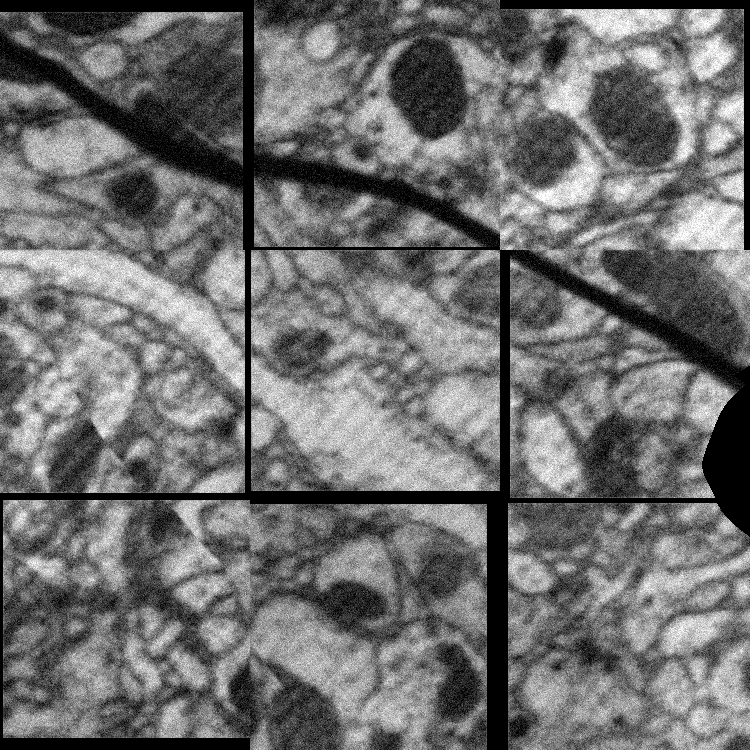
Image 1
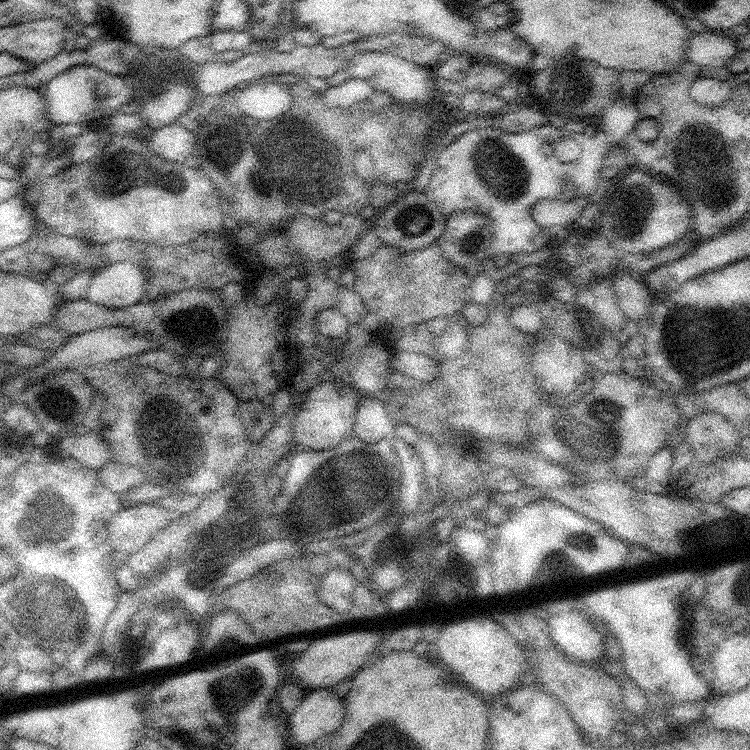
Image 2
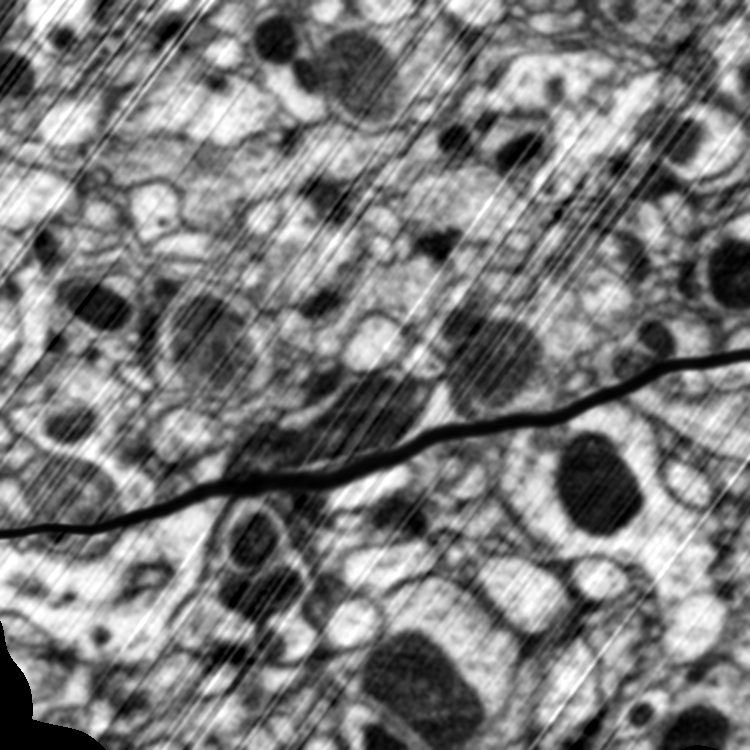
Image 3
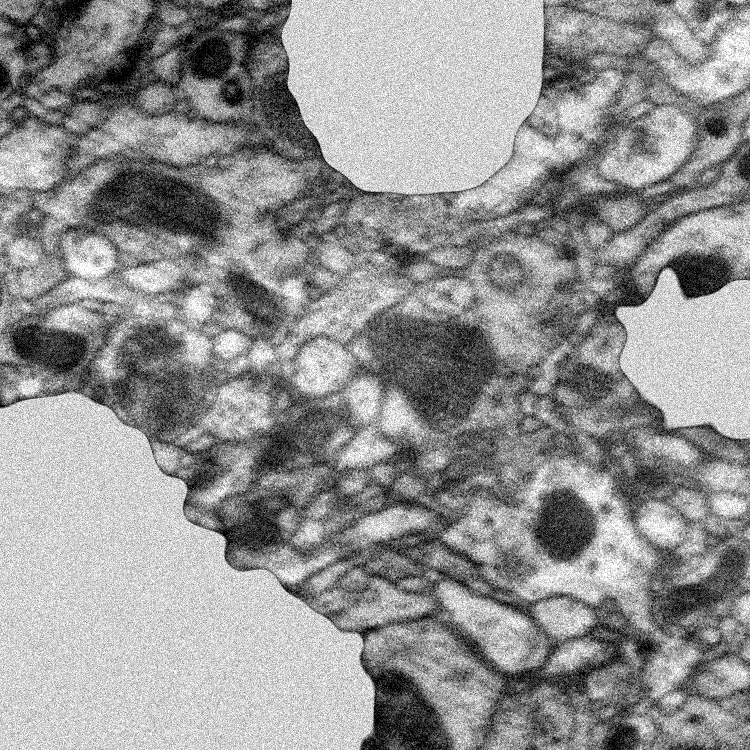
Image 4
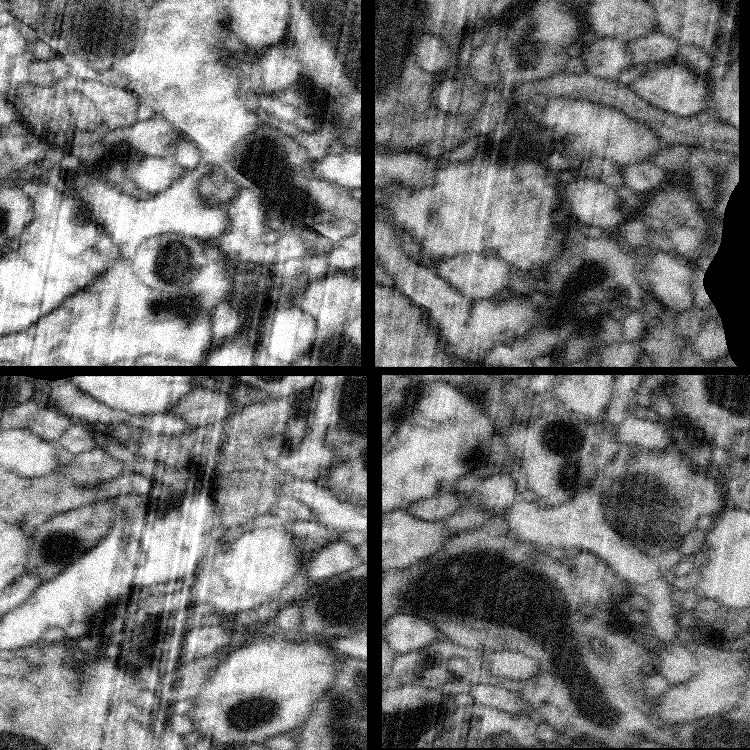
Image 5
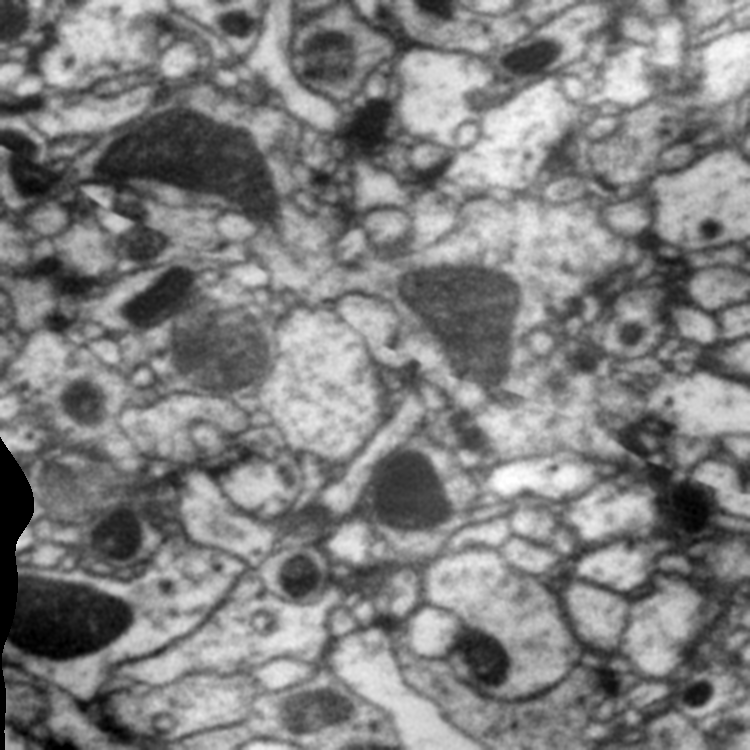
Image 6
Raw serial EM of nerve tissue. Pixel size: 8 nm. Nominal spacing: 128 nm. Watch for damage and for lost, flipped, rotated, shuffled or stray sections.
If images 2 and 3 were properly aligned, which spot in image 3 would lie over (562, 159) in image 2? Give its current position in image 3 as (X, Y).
(618, 86)

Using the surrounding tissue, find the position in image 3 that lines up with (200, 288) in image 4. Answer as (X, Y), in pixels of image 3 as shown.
(256, 259)

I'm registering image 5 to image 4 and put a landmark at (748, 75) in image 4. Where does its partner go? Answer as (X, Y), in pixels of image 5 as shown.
(330, 510)

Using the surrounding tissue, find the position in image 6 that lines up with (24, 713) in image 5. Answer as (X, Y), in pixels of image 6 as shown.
(489, 246)

